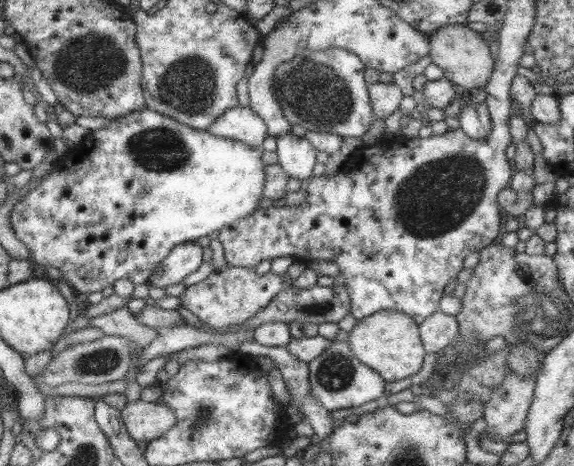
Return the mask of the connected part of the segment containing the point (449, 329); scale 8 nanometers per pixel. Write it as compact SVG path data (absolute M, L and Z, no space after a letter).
M440 310L423 319L417 326L424 353L439 352L459 335L456 318Z

